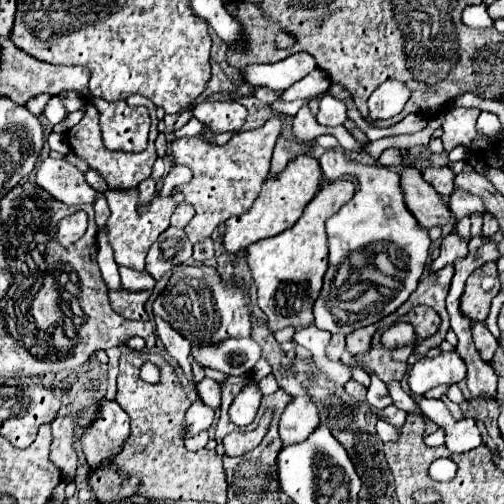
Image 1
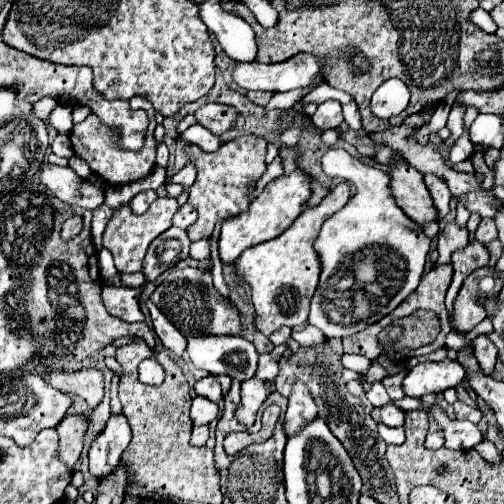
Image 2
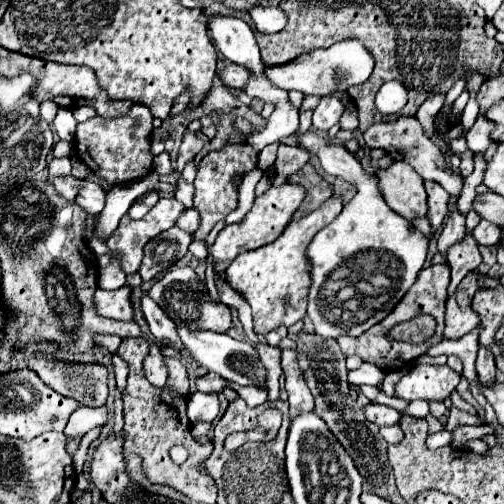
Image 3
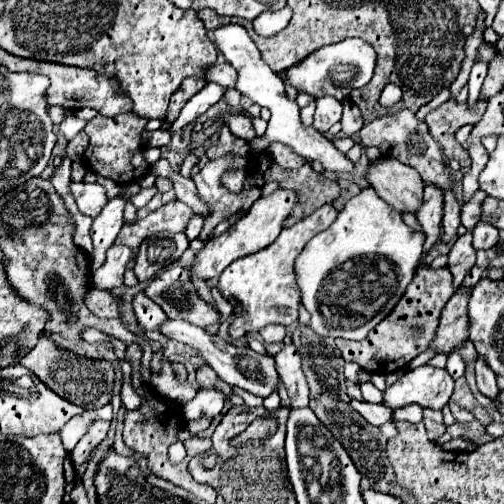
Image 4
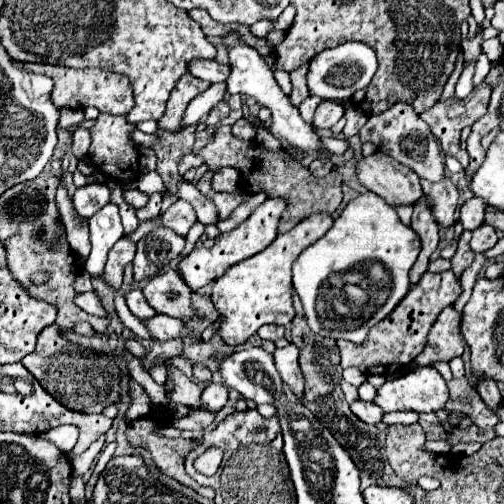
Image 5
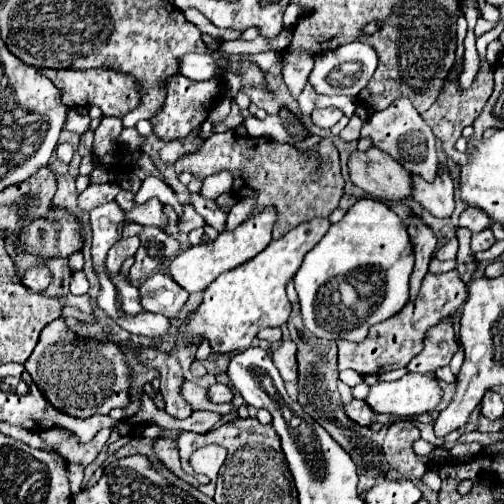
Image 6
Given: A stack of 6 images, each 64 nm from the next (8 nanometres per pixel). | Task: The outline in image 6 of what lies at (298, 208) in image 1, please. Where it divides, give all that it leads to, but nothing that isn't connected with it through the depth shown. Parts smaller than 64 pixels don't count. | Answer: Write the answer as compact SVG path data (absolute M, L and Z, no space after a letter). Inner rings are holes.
M266 208L262 214L246 220L244 224L240 224L236 230L228 230L222 232L218 236L216 242L208 244L198 244L198 246L190 246L188 250L176 254L172 258L172 262L168 264L168 276L172 280L176 280L176 284L180 284L186 292L202 292L208 288L210 282L214 282L222 272L232 270L248 260L252 260L258 252L262 252L270 240L272 240L272 224L274 224L276 216L272 212L272 208Z

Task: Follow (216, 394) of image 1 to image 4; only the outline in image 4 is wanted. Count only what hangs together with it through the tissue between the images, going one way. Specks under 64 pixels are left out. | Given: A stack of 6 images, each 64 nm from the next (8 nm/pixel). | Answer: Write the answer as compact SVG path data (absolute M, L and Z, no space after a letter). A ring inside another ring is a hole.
M200 366L196 370L196 380L200 384L200 388L208 388L208 386L214 386L214 380L216 380L216 372L210 368L210 366Z

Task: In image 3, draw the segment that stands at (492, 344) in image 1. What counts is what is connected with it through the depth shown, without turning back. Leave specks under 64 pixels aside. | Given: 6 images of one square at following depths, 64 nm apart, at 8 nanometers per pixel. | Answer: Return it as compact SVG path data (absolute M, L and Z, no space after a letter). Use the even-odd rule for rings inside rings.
M486 348L478 350L478 358L476 358L476 374L478 380L486 386L492 386L496 380L496 366L492 360L492 354Z

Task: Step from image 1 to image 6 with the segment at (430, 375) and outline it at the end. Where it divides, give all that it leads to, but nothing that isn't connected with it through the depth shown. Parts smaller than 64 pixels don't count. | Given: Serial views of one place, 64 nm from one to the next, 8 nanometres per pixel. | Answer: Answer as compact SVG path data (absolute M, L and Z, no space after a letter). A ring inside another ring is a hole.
M404 374L394 382L374 384L364 402L376 414L410 418L424 412L432 412L440 398L442 390L434 374L432 376Z

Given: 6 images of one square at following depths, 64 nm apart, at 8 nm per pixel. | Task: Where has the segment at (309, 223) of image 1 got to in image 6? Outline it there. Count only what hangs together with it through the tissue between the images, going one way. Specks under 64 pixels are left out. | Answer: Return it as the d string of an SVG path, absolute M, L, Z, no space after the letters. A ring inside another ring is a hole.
M312 220L312 224L300 224L280 240L272 240L258 256L242 266L220 274L204 292L202 302L190 314L184 340L188 346L200 346L208 342L214 352L240 352L250 346L262 328L282 326L290 316L290 300L286 296L286 282L300 268L306 252L326 234L328 220Z

